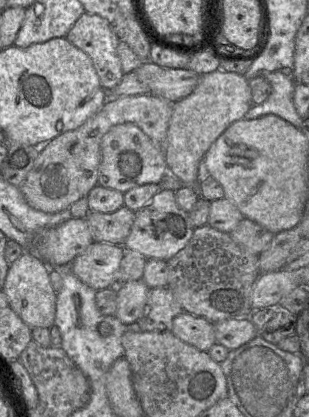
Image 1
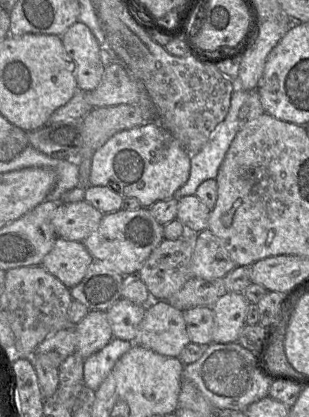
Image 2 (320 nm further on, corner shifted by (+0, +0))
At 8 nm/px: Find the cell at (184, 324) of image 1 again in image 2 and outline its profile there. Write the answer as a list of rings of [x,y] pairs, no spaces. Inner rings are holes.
[[[166,300],[151,301],[146,305],[145,315],[135,340],[147,349],[168,357],[179,357],[191,343],[181,311]]]

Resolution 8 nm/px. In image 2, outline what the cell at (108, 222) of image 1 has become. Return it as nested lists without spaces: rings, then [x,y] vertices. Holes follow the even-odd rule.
[[[86,200],[59,203],[52,218],[57,237],[83,242],[100,225],[104,213]]]

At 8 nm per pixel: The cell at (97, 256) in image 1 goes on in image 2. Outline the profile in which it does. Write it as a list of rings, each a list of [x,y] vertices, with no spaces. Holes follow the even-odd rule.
[[[58,237],[41,265],[71,289],[83,280],[93,261],[83,242]]]

